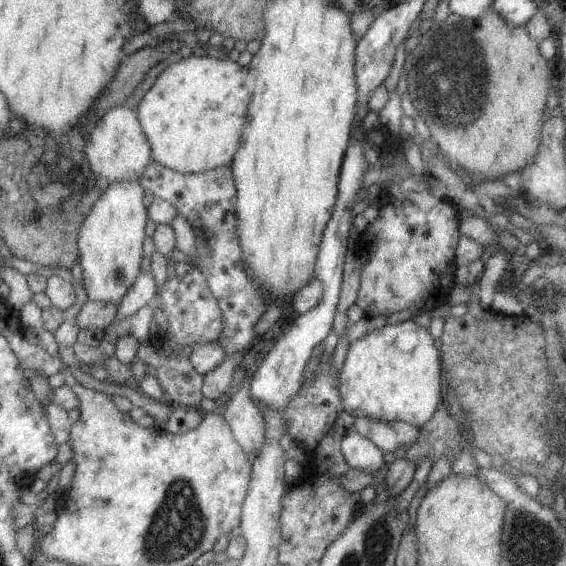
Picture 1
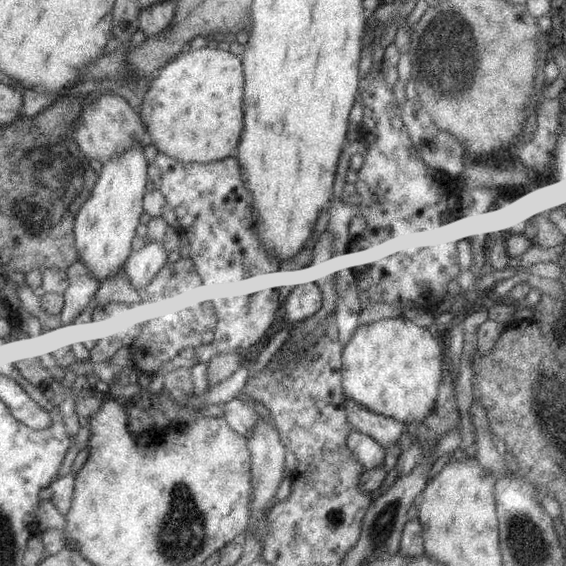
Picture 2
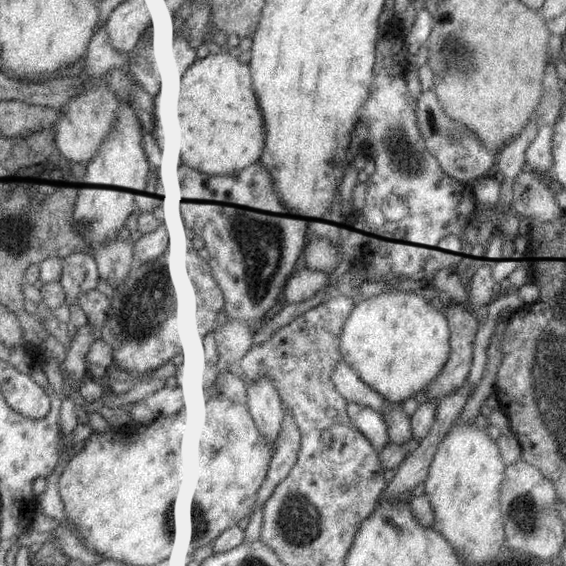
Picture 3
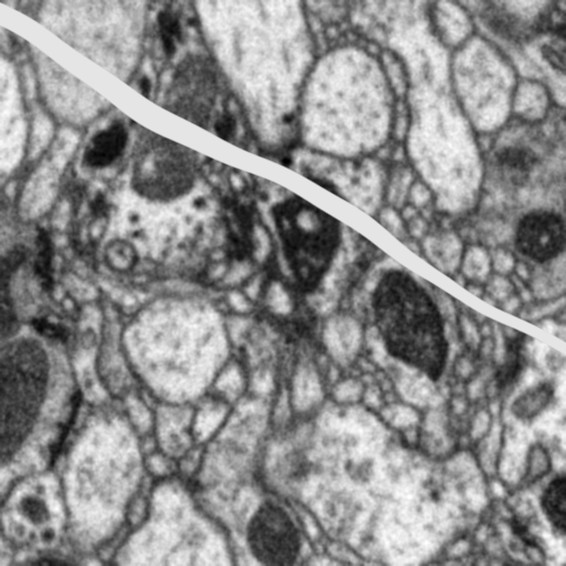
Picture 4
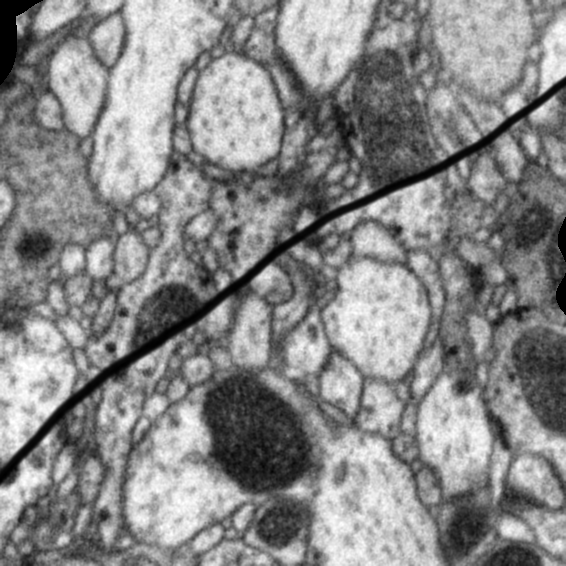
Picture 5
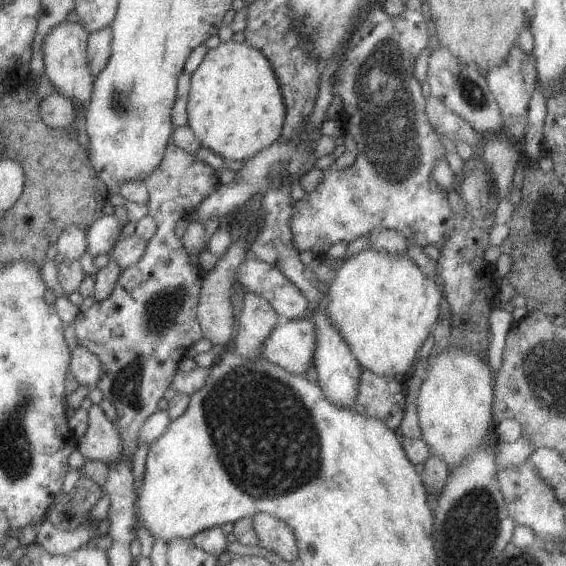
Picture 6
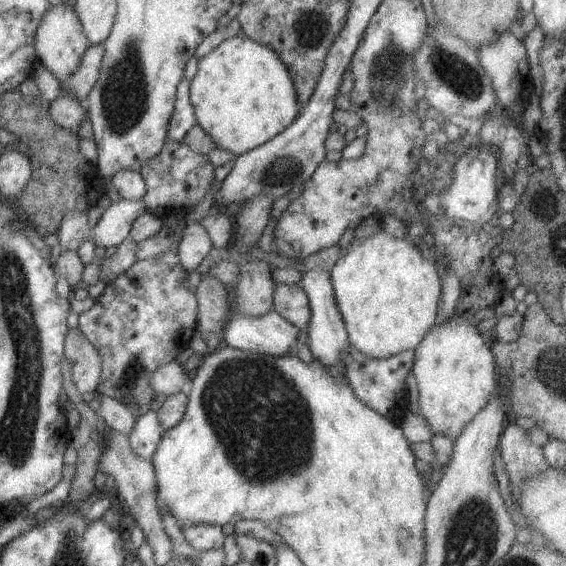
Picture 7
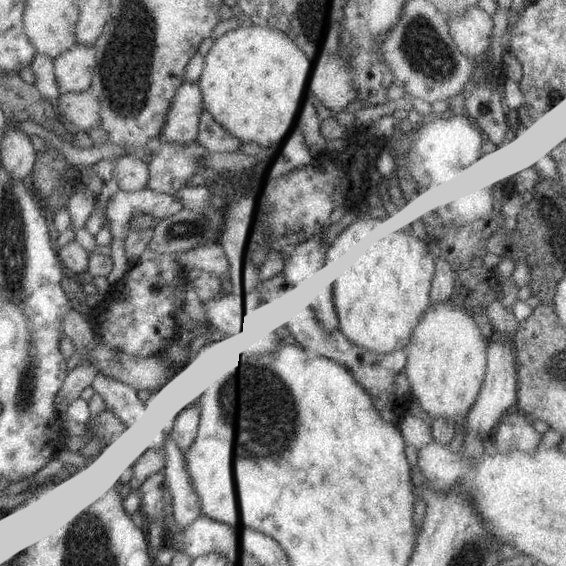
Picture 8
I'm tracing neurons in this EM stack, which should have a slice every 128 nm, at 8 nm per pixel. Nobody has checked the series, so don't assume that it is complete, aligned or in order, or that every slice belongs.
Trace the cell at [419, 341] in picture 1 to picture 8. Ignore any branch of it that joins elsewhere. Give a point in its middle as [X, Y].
[381, 281]

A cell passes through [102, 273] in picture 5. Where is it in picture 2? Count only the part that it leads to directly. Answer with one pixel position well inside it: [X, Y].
[82, 286]

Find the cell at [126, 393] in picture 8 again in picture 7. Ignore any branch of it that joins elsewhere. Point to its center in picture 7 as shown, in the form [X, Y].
[115, 415]

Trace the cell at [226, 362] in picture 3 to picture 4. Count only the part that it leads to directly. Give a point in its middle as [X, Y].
[342, 337]

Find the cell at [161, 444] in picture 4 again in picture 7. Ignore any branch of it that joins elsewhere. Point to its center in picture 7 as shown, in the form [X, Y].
[380, 384]

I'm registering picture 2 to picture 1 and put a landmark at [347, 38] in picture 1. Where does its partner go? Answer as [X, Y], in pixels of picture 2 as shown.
[344, 29]

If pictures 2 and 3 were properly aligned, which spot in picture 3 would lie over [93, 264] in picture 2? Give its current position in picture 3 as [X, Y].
[87, 262]

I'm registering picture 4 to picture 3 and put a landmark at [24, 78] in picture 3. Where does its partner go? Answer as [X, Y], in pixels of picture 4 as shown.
[538, 61]

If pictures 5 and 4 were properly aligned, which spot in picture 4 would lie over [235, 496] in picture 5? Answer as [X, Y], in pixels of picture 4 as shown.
[320, 511]

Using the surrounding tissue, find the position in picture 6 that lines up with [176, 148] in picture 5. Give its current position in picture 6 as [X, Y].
[171, 141]

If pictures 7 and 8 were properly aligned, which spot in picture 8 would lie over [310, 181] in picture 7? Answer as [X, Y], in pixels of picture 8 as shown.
[294, 174]

